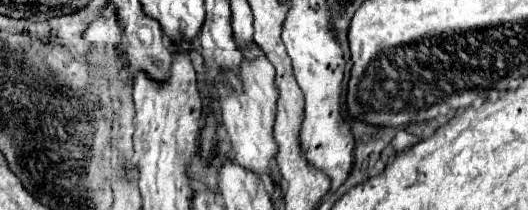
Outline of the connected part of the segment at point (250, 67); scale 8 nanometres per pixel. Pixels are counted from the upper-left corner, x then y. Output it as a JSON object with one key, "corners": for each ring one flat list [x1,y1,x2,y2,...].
{"corners":[[252,45,250,49,254,51,256,59,242,61,240,77,244,83,244,91,242,93,234,93,228,89,218,91,218,103,222,109,222,125,232,141,234,161,244,169,254,171,256,175,268,175,274,185,282,187,282,179,274,175,272,171,272,159,276,157,276,141,272,137,272,127,276,121,276,97,278,97,276,83,274,83,274,69,272,69,272,63,262,55,258,45]]}

